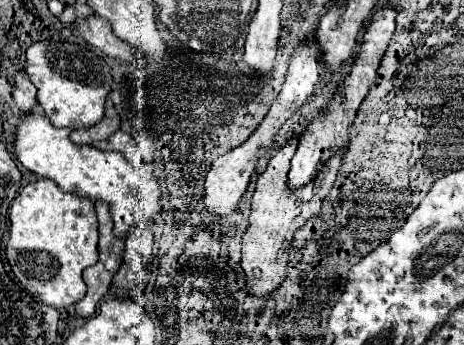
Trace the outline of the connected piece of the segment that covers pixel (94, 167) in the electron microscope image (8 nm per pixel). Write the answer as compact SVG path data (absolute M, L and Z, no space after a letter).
M34 113L34 115L26 115L20 125L18 125L18 137L16 137L16 155L20 159L20 163L30 169L32 173L36 173L38 177L48 177L54 183L58 183L58 187L66 193L84 197L84 199L92 199L92 203L106 203L114 221L114 235L120 239L128 239L130 231L138 225L144 227L152 227L156 215L160 213L160 185L156 181L156 177L152 175L152 165L140 165L140 163L132 163L128 161L122 153L114 153L114 151L100 151L92 145L86 147L78 147L70 141L70 129L56 129L42 113Z

